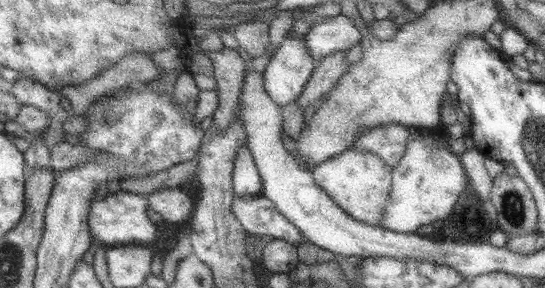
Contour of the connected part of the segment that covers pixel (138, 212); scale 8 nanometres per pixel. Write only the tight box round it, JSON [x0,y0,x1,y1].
[90,190,162,246]

